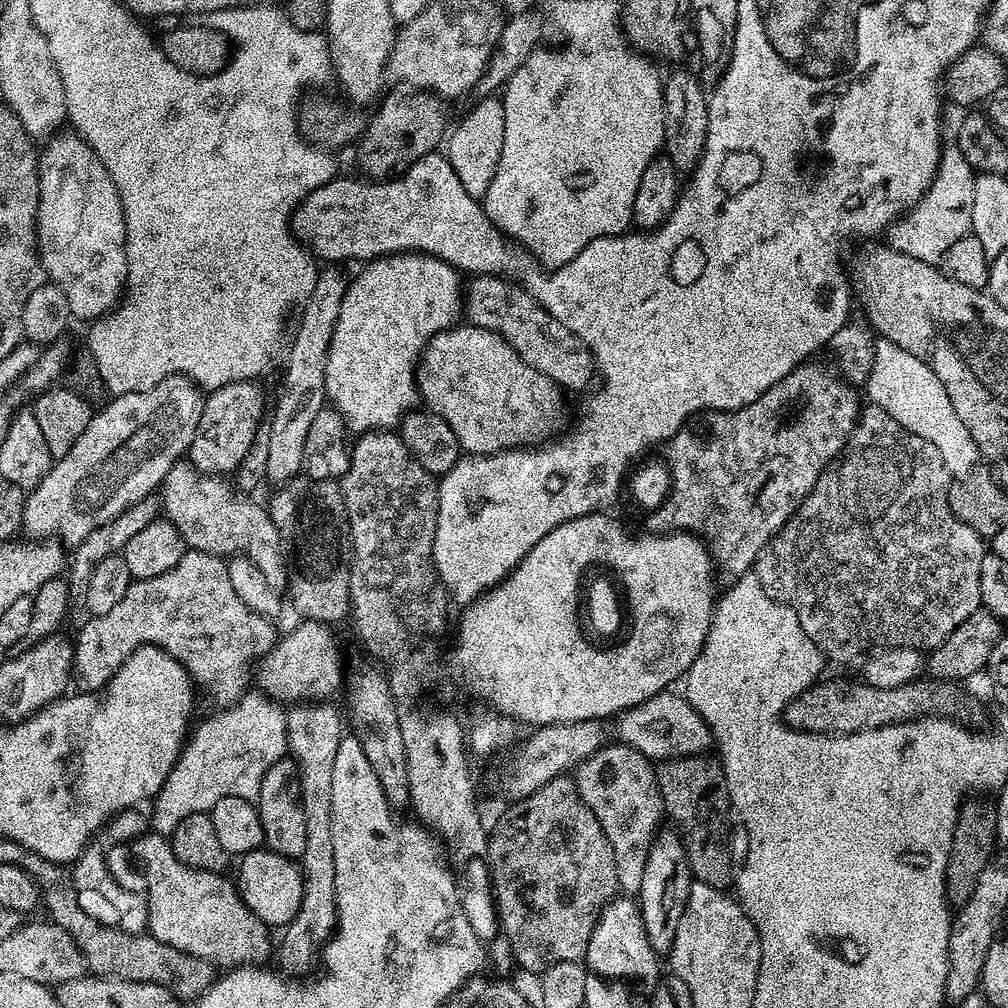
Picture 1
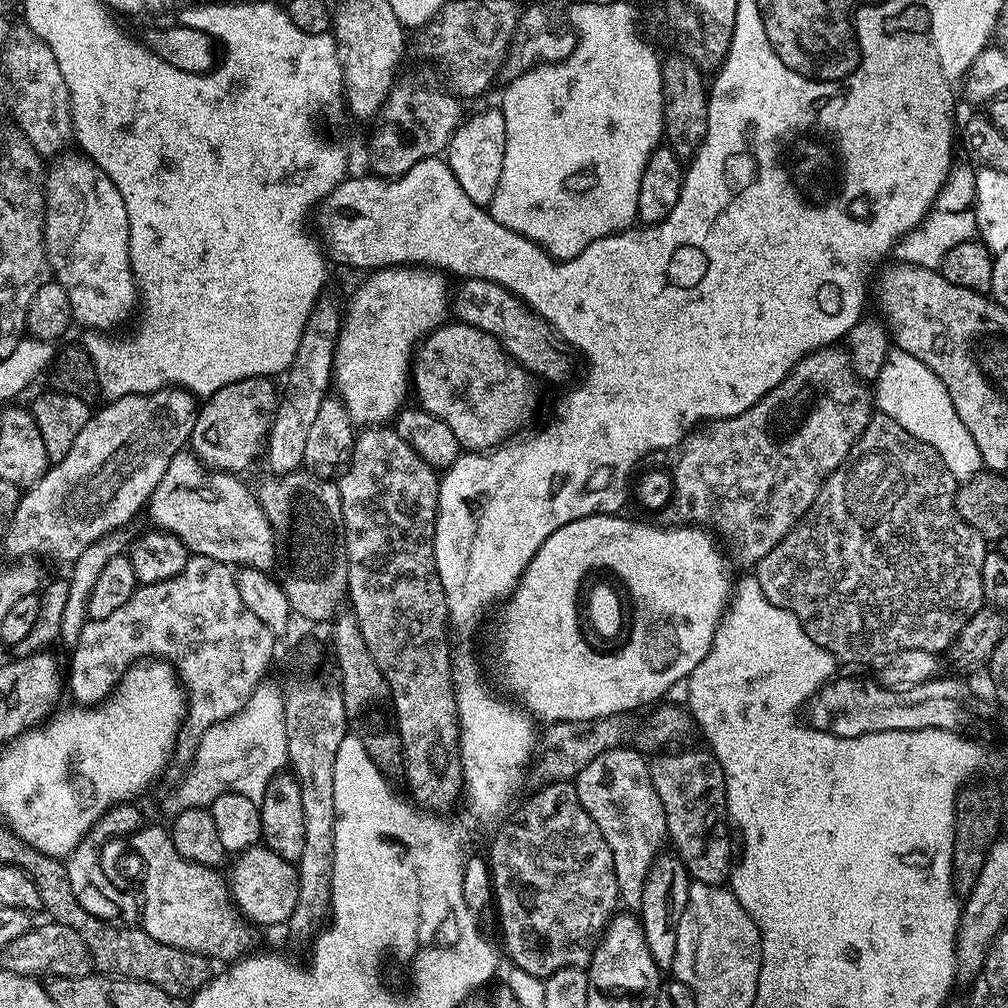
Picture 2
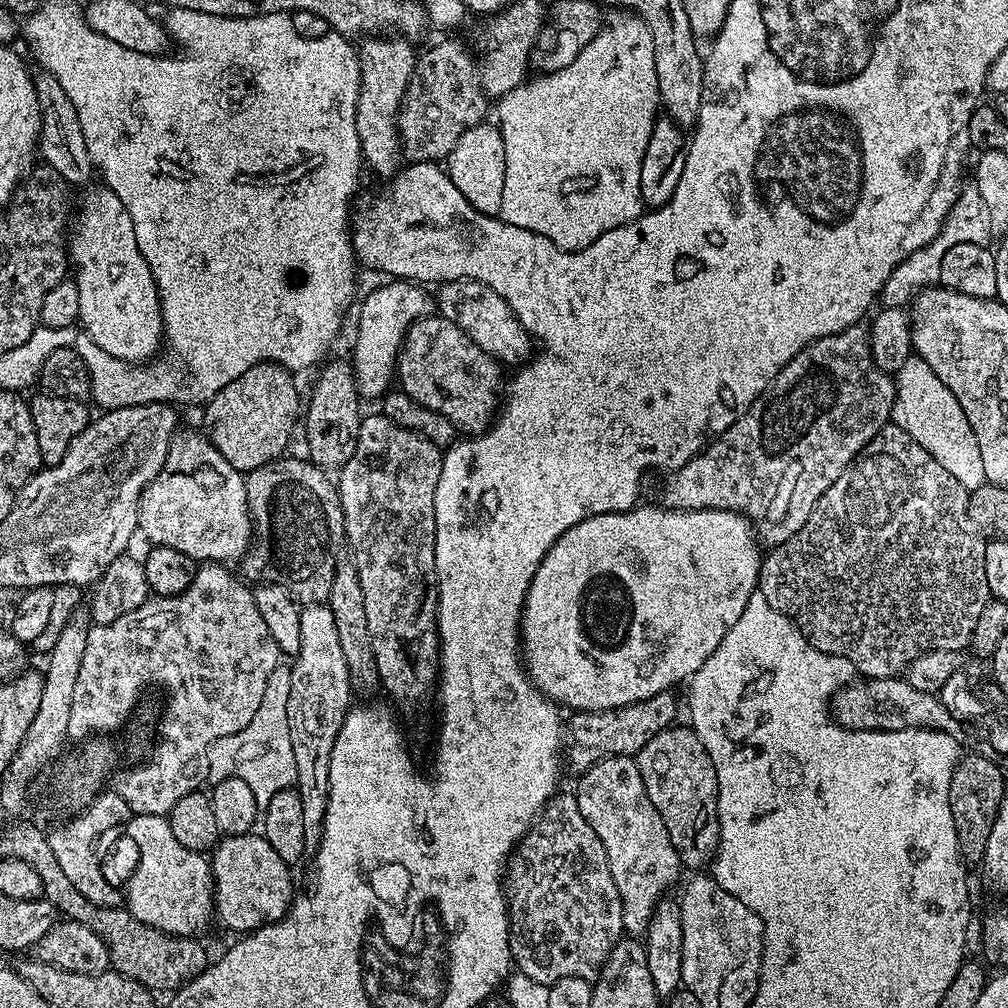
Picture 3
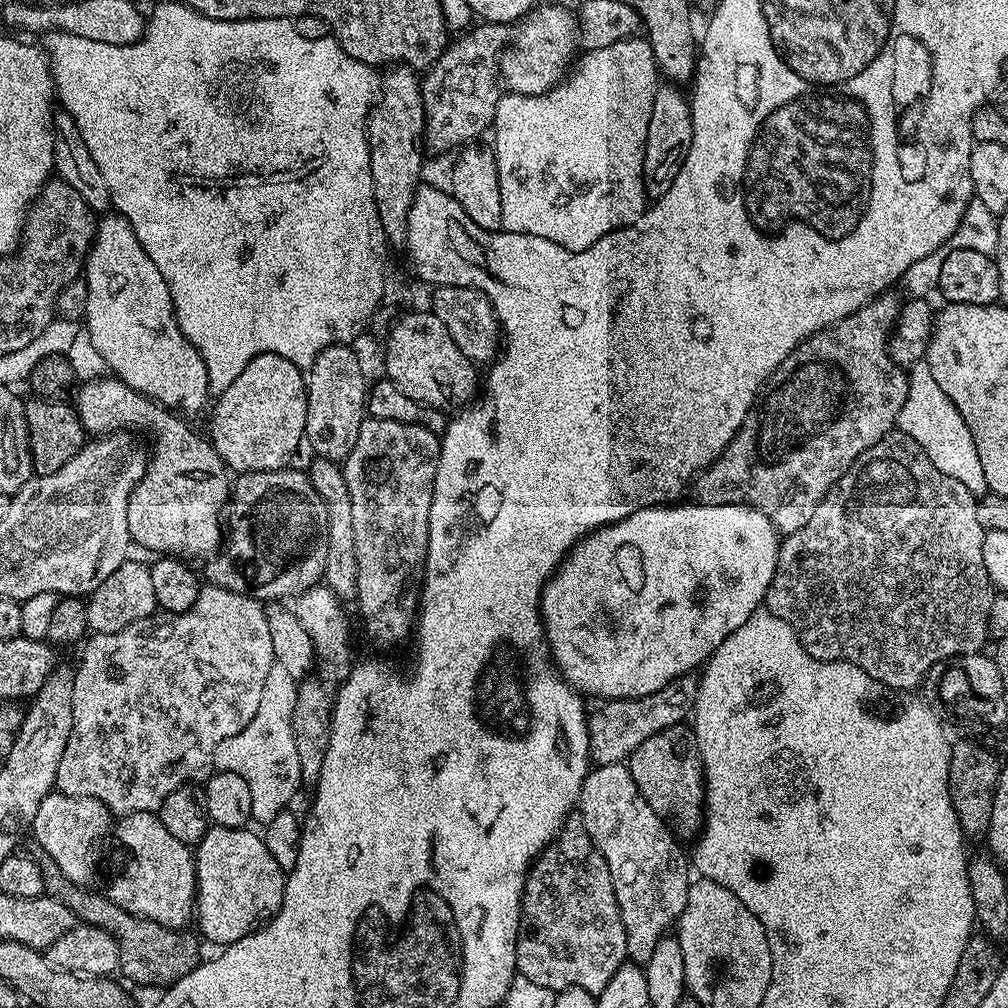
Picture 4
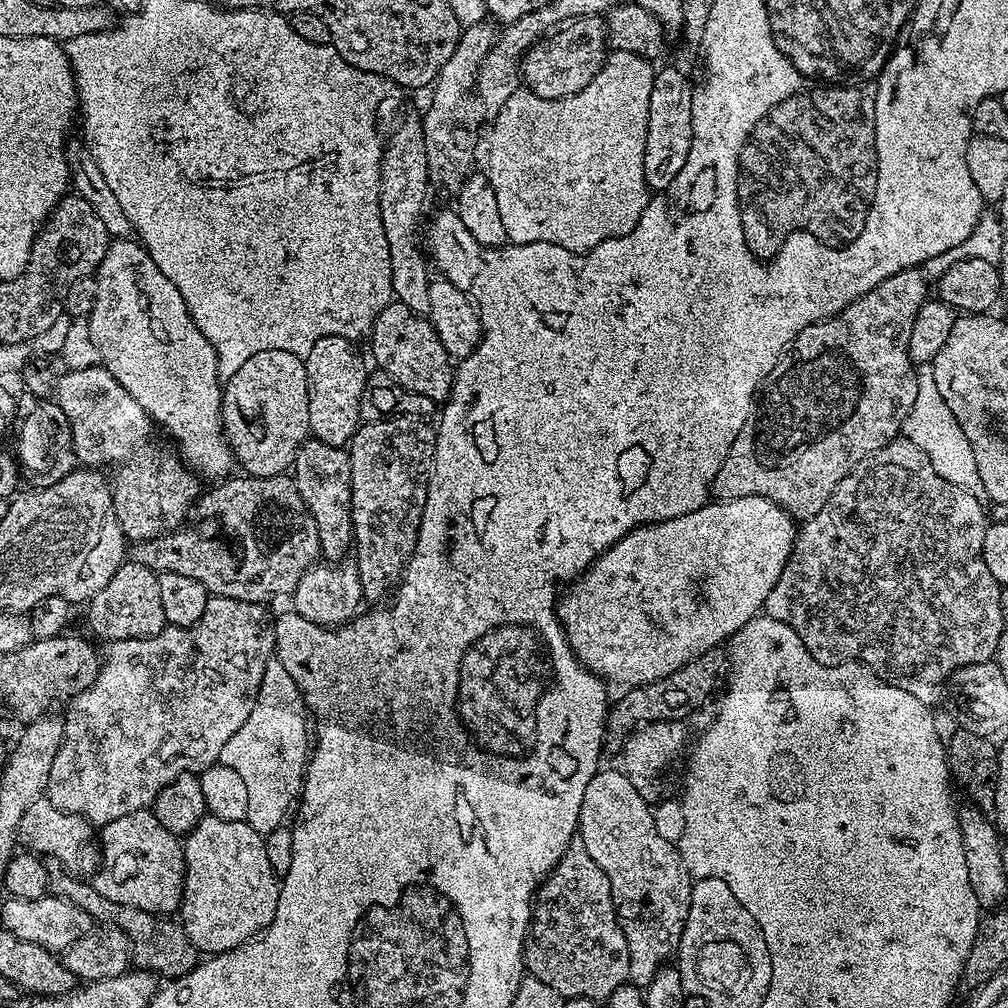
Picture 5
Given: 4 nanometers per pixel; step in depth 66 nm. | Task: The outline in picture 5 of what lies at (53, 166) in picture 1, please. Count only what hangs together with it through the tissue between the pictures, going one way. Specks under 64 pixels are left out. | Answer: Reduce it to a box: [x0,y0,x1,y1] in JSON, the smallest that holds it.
[86,238,234,477]

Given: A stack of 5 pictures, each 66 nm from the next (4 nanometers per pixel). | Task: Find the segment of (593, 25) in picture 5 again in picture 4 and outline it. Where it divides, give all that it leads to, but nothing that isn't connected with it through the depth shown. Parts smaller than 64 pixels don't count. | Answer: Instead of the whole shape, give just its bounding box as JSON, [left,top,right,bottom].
[498,3,580,96]

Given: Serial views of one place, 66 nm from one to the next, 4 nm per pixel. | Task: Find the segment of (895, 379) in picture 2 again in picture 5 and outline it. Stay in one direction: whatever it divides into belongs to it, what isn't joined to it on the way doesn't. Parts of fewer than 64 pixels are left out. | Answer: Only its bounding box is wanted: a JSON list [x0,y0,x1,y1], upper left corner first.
[903,364,986,501]

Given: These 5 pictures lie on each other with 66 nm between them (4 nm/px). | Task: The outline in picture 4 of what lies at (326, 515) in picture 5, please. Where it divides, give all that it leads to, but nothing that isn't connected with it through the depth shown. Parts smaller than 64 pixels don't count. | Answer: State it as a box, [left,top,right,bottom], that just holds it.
[306,458,358,601]

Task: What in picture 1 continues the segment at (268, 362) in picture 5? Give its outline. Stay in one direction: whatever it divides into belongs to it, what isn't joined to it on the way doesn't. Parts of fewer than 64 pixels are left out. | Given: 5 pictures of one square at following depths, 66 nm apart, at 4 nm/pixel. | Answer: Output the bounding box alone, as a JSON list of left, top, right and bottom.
[186,380,266,478]

